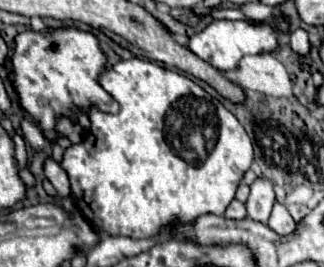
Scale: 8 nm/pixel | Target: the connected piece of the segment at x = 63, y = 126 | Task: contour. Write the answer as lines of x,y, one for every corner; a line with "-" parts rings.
64,116
58,117
57,121
56,129
60,134
67,137
73,144
82,141
85,130
78,123
73,124
69,118

